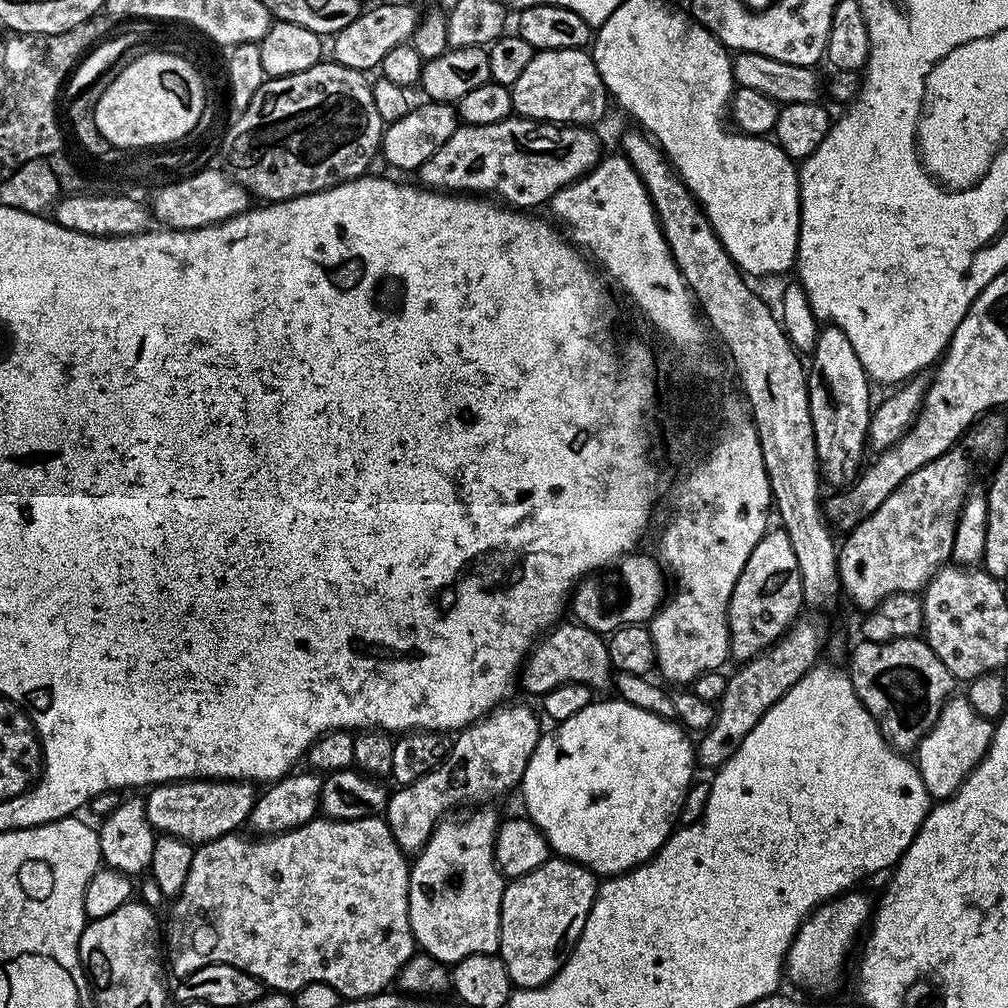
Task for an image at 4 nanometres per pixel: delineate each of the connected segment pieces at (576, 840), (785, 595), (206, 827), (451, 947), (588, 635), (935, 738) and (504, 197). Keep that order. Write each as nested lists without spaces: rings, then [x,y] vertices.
[[[619,698],[612,700],[597,699],[586,710],[578,710],[574,718],[566,718],[555,725],[553,732],[545,731],[540,737],[538,746],[534,746],[534,754],[530,754],[530,762],[526,766],[524,779],[520,781],[519,795],[524,795],[524,808],[528,819],[542,830],[549,849],[557,857],[572,860],[595,872],[597,877],[607,878],[609,876],[622,876],[625,872],[648,863],[656,852],[668,841],[674,829],[677,827],[680,811],[684,805],[684,799],[689,788],[694,783],[692,771],[697,771],[696,750],[691,735],[676,720],[667,720],[658,714],[650,714],[650,710],[641,710],[639,706],[630,706],[630,702]]]
[[[773,527],[764,533],[758,546],[754,546],[734,586],[734,594],[730,594],[728,647],[731,659],[743,662],[766,651],[792,627],[792,623],[801,615],[803,604],[802,578],[798,574],[794,546],[790,546],[790,538],[783,527]]]
[[[186,780],[155,785],[147,793],[144,805],[148,820],[157,833],[199,846],[243,829],[240,827],[249,823],[257,795],[257,789],[251,783],[239,780]]]
[[[480,806],[469,816],[456,814],[440,821],[426,846],[411,861],[408,874],[408,917],[412,937],[427,955],[442,964],[454,965],[474,954],[497,955],[500,951],[500,911],[506,877],[496,865],[498,815],[492,806]]]
[[[579,622],[564,623],[549,628],[536,641],[524,662],[522,688],[533,692],[536,698],[543,697],[544,693],[554,690],[560,684],[585,684],[593,690],[611,689],[614,684],[614,669],[610,662],[607,639]]]
[[[953,695],[944,703],[934,726],[928,731],[926,738],[922,738],[914,753],[916,769],[920,771],[922,782],[933,801],[948,800],[955,796],[964,779],[987,754],[993,731],[993,721],[978,714],[974,706],[970,706],[967,695]]]
[[[515,114],[500,122],[490,122],[488,126],[461,123],[419,168],[419,183],[429,190],[443,190],[449,194],[491,194],[517,210],[536,210],[539,204],[547,205],[555,192],[574,183],[600,163],[600,140],[592,131],[588,126],[546,124]]]

